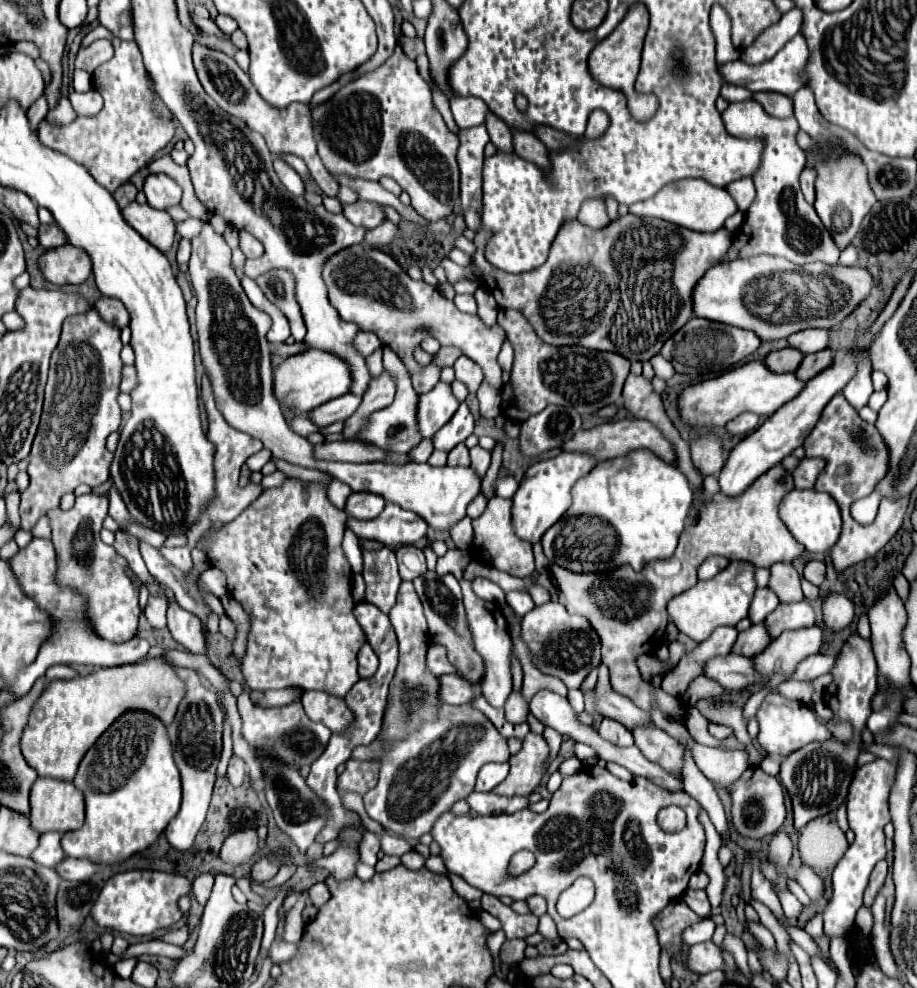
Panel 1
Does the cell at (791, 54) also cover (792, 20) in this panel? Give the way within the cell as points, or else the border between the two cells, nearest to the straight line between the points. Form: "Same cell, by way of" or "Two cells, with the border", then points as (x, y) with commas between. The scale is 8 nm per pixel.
Two cells, with the border (740, 58), (749, 64), (765, 63), (773, 59), (778, 54), (778, 51), (781, 51), (784, 45), (790, 42), (790, 39), (801, 33)

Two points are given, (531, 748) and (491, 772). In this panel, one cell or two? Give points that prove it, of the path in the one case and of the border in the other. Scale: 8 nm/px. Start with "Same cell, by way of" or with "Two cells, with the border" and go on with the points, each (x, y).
Two cells, with the border (493, 792), (494, 787), (496, 787), (496, 785), (499, 785), (508, 776), (509, 762)

